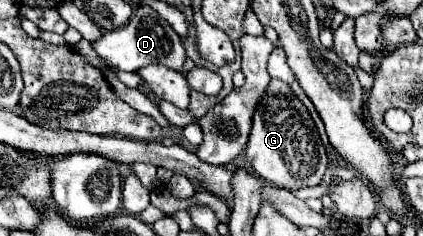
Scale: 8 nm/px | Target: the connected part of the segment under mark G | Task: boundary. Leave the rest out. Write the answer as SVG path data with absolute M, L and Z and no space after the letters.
M269 81L263 97L259 99L245 155L257 177L279 187L315 187L321 183L329 165L325 147L307 107L283 81Z

